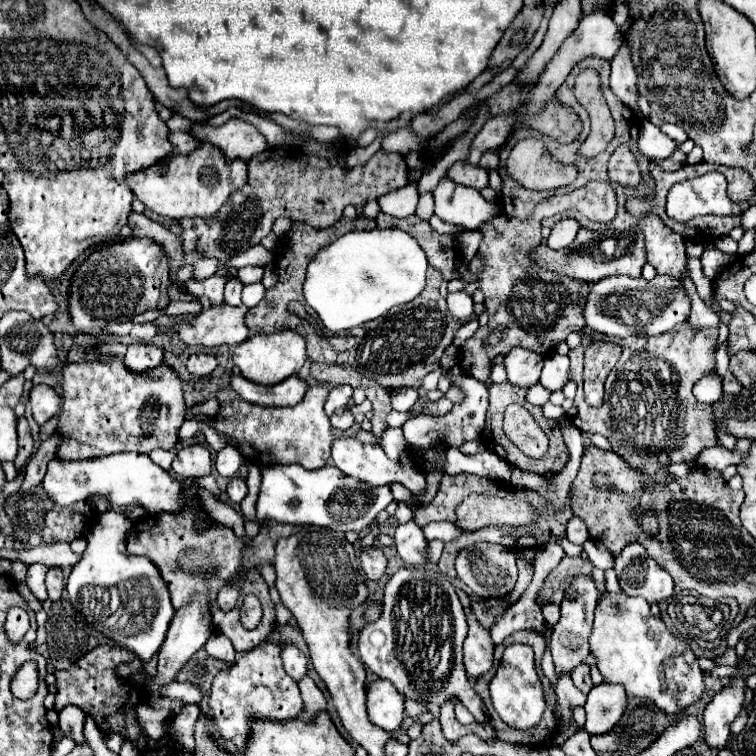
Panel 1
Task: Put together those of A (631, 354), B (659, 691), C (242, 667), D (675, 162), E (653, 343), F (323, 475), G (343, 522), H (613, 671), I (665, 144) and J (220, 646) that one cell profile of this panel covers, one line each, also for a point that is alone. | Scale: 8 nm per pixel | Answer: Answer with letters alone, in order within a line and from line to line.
A E
B H
C
D
F G
I
J

